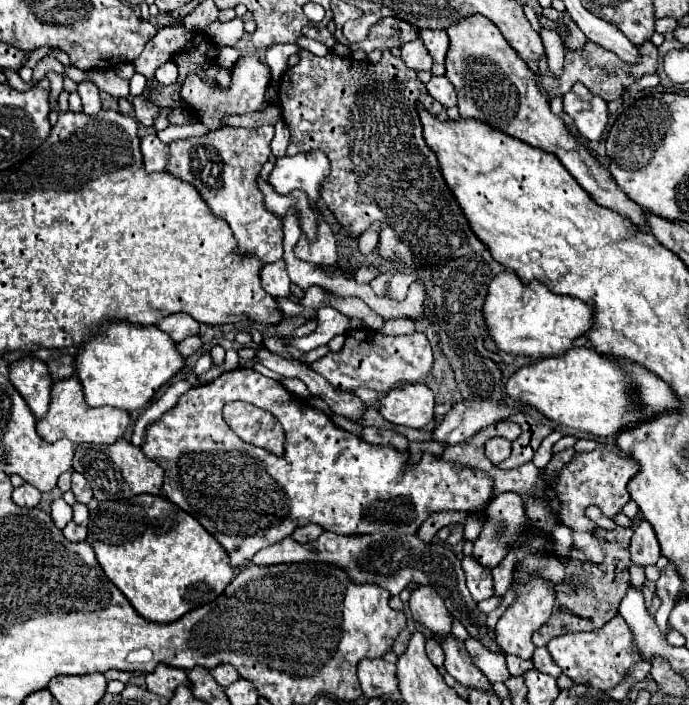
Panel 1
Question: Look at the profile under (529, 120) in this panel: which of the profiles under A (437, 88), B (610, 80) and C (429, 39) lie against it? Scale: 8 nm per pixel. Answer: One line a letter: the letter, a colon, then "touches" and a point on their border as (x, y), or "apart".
A: touches (453, 87)
B: touches (531, 70)
C: touches (447, 51)

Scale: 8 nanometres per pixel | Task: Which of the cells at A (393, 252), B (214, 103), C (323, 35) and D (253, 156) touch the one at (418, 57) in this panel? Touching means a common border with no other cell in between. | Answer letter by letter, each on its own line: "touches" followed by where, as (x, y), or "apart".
A: touches (408, 65)
B: apart
C: apart
D: apart

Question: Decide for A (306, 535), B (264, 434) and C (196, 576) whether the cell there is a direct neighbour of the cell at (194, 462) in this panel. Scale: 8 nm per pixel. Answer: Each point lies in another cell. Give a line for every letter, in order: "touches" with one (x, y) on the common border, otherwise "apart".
A: touches (305, 525)
B: touches (249, 442)
C: touches (201, 525)

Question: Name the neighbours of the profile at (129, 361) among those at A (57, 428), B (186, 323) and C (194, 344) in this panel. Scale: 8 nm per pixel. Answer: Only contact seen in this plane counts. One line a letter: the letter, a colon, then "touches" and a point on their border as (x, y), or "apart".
A: touches (98, 406)
B: touches (165, 333)
C: touches (178, 351)

